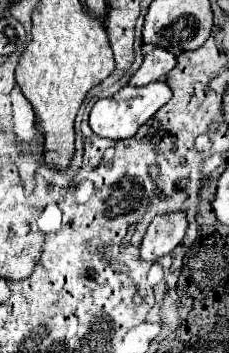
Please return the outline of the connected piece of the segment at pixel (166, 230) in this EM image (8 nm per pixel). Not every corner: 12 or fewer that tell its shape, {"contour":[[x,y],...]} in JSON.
{"contour":[[186,211],[158,215],[140,243],[158,261],[188,231]]}

